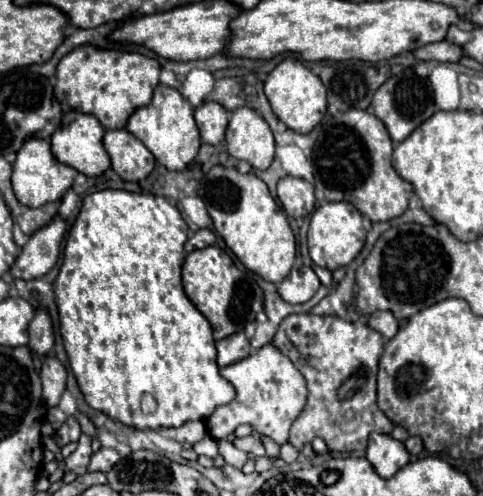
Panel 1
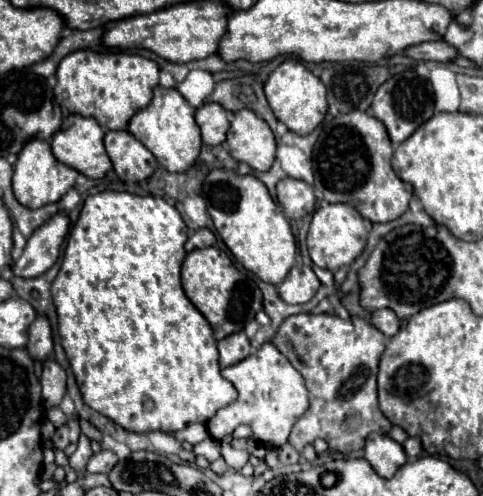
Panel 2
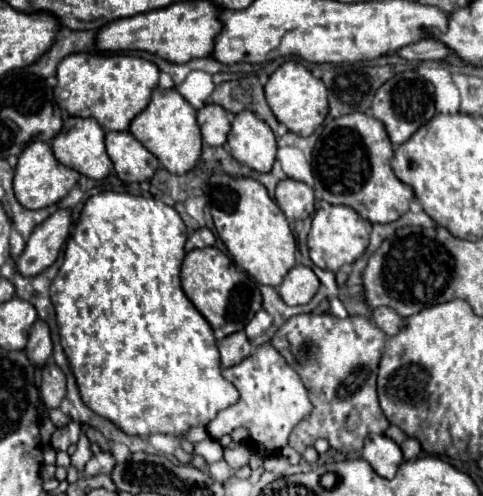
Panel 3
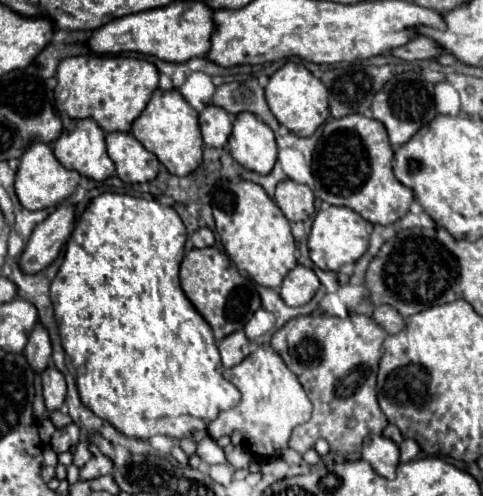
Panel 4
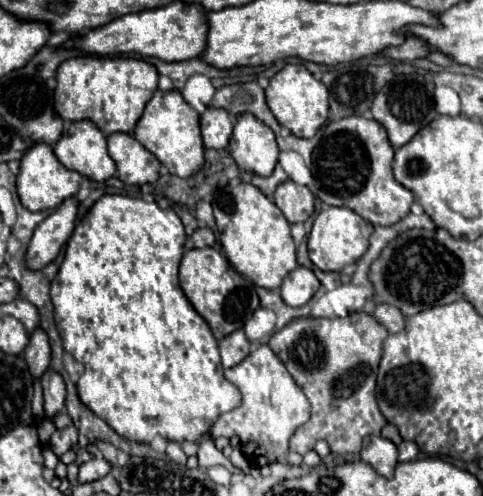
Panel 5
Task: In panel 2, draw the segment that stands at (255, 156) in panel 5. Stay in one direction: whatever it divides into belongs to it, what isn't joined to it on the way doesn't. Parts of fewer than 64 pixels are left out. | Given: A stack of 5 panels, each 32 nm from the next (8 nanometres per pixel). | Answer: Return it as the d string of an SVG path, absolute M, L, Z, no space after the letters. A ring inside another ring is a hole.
M248 108L234 114L226 146L238 162L246 162L250 168L260 172L270 170L276 158L276 140L272 130Z

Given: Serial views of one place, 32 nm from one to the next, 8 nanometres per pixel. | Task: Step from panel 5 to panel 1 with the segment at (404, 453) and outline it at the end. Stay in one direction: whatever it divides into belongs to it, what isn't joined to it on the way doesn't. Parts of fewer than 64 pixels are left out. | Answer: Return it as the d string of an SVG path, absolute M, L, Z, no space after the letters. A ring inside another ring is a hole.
M410 436L410 438L404 442L404 446L408 448L408 452L410 452L412 458L418 458L418 456L422 454L422 450L424 450L420 436Z

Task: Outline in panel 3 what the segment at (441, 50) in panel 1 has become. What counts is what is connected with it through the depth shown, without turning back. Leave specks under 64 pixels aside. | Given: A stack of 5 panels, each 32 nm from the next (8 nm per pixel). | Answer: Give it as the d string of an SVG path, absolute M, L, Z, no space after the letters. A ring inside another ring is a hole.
M422 38L418 42L412 42L412 44L404 46L396 54L400 58L406 58L406 60L442 60L450 54L450 50L434 38Z

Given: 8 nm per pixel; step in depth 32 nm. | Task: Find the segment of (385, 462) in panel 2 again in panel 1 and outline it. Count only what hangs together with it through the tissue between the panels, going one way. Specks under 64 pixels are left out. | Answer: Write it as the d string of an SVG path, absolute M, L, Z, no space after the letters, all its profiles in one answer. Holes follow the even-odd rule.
M372 432L372 436L368 438L366 460L382 478L392 478L402 466L410 462L410 454L404 444L394 440L392 436Z

